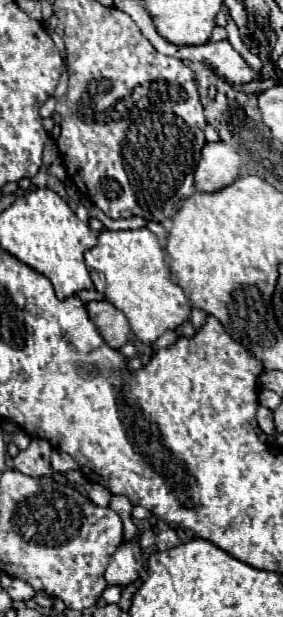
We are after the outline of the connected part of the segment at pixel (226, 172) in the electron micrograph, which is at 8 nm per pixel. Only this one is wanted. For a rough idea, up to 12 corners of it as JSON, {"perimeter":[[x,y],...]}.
{"perimeter":[[206,143],[194,173],[200,193],[238,179],[240,155]]}

